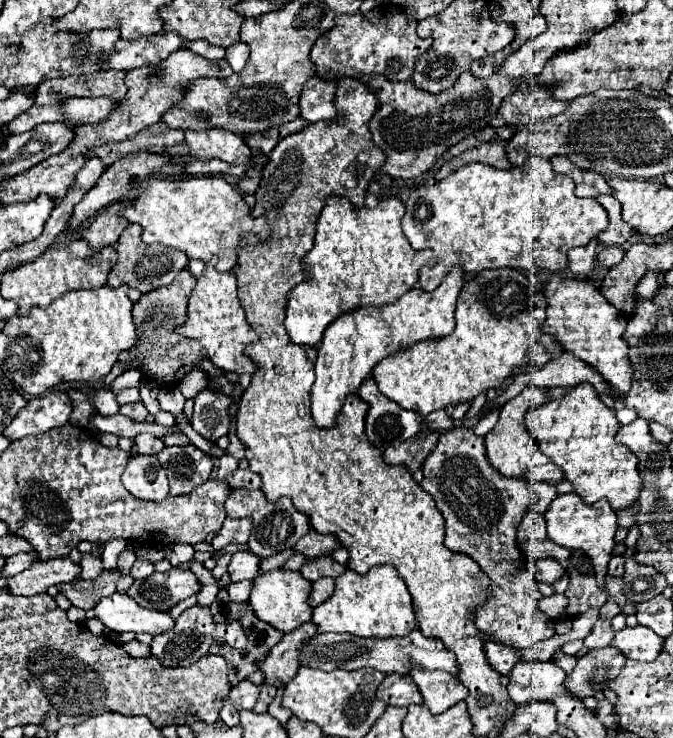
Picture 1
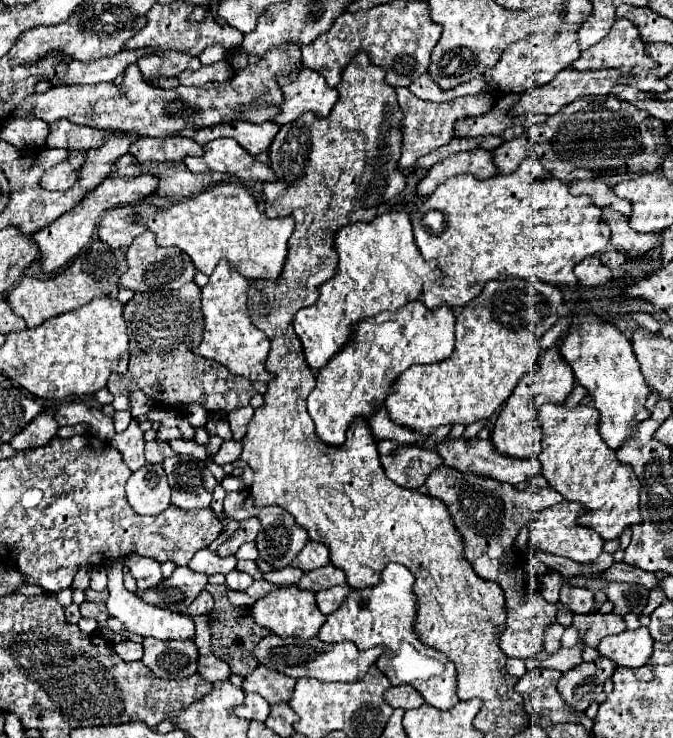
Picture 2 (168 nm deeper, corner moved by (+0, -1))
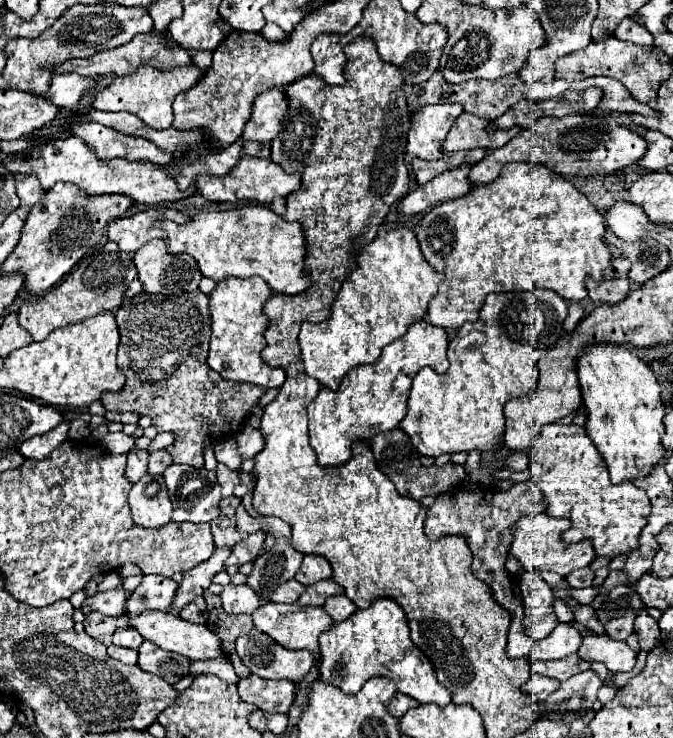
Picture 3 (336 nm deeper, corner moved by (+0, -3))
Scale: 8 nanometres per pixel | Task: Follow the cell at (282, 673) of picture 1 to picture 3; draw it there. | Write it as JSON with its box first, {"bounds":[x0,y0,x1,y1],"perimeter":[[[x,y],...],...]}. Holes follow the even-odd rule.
{"bounds":[239,675,295,713],"perimeter":[[[249,675],[239,683],[239,695],[245,703],[253,703],[259,709],[271,713],[289,713],[295,701],[295,685],[291,681],[269,681],[257,675]]]}

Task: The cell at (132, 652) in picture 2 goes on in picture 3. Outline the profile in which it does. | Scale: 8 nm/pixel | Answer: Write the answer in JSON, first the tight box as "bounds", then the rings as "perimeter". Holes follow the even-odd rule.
{"bounds":[107,645,139,665],"perimeter":[[[109,645],[107,653],[109,653],[109,657],[113,657],[121,663],[127,663],[127,665],[135,665],[137,657],[139,657],[139,653],[135,649],[125,649],[125,647],[117,647],[117,645]]]}

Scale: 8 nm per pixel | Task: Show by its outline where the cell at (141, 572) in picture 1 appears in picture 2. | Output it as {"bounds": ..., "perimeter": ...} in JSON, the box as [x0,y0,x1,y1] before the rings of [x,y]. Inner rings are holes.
{"bounds":[123,555,163,589],"perimeter":[[[129,555],[123,561],[129,567],[131,575],[135,577],[139,589],[153,589],[163,581],[161,565],[157,561],[141,557],[141,555]]]}

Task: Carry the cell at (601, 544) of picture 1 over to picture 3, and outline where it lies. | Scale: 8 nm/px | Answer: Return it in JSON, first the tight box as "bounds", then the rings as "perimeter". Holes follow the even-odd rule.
{"bounds":[511,513,595,575],"perimeter":[[[537,513],[537,515],[527,515],[522,517],[521,521],[515,527],[515,537],[511,543],[511,555],[515,555],[525,569],[529,571],[553,571],[559,575],[567,575],[575,569],[591,565],[595,559],[595,549],[589,543],[589,539],[583,539],[575,545],[567,545],[561,535],[571,527],[571,521],[567,517],[549,517],[547,513]]]}

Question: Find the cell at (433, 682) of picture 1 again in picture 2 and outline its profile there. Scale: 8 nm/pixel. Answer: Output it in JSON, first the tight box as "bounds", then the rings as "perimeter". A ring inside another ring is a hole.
{"bounds":[317,563,459,711],"perimeter":[[[389,563],[381,573],[381,583],[365,591],[351,591],[341,609],[327,615],[327,621],[317,637],[325,643],[353,641],[361,651],[375,645],[383,645],[386,651],[377,659],[377,667],[389,677],[391,685],[411,685],[429,705],[445,711],[459,701],[455,667],[447,661],[442,652],[425,647],[415,637],[413,623],[417,611],[417,597],[413,595],[413,583],[415,577],[407,571],[407,567]],[[427,659],[429,665],[433,663],[433,667],[427,667]]]}

